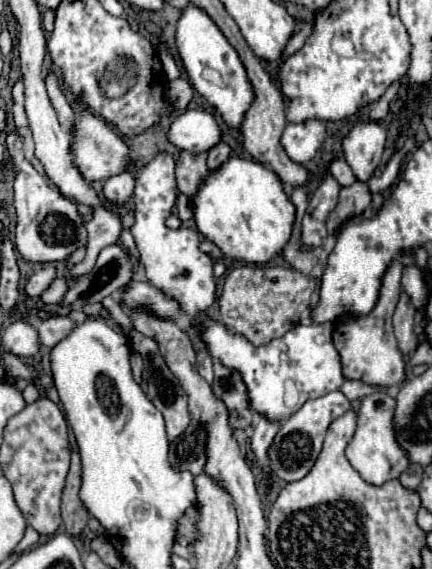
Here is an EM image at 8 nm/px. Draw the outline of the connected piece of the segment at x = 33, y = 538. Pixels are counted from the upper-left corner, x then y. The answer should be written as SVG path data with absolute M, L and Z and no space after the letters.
M28 528L26 530L26 536L24 536L24 540L18 544L18 550L22 552L22 550L28 550L28 548L32 548L32 546L36 546L40 542L40 534L34 530L34 528Z

